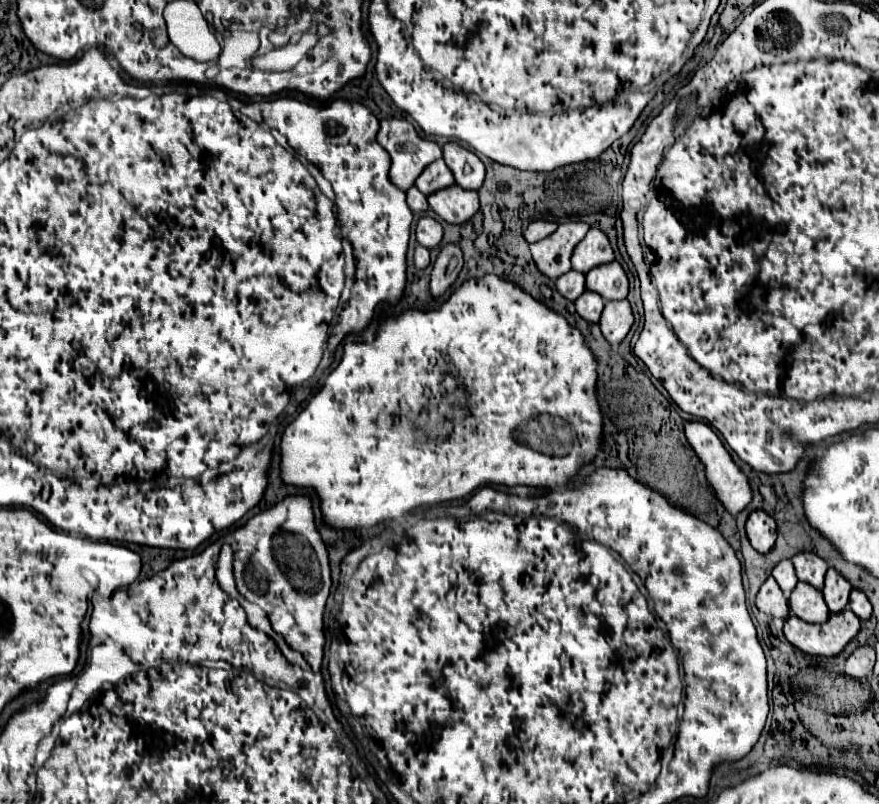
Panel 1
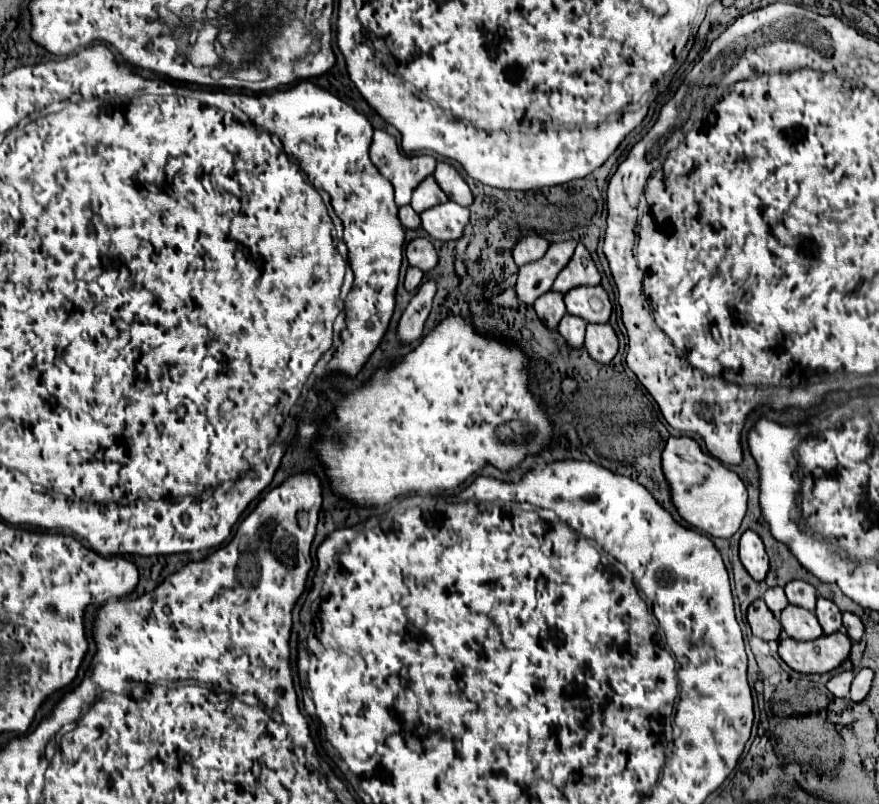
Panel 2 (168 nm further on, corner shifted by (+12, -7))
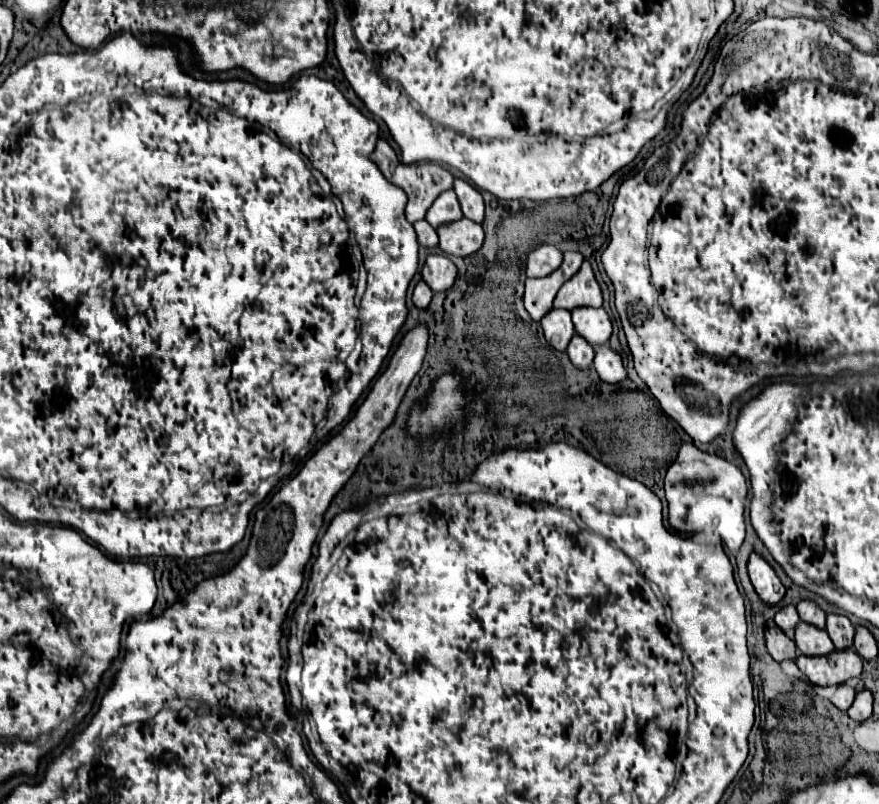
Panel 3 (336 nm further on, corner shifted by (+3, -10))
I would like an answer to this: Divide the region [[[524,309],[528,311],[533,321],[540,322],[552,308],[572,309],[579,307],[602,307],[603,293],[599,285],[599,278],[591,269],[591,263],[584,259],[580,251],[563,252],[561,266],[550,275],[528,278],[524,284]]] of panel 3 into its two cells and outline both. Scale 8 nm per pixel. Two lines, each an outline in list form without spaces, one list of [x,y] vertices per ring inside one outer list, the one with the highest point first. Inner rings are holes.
[[[580,251],[563,252],[561,266],[550,275],[528,278],[524,284],[524,309],[533,321],[540,322],[546,313],[554,308],[555,296],[565,281],[581,268],[584,254]]]
[[[584,259],[581,268],[560,287],[555,296],[554,308],[571,312],[579,307],[602,307],[602,303],[599,278],[591,269],[591,263]]]

